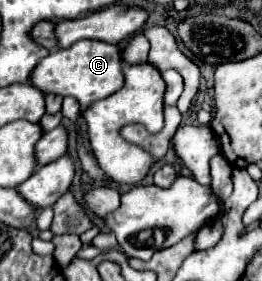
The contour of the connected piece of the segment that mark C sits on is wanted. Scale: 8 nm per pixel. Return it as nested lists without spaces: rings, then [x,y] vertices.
[[[81,39],[67,49],[59,49],[59,51],[49,53],[31,73],[31,83],[37,85],[43,93],[55,93],[55,95],[63,95],[63,97],[71,95],[79,101],[81,105],[79,125],[83,137],[82,142],[89,151],[92,151],[92,148],[83,112],[93,101],[105,99],[123,87],[123,79],[125,79],[123,77],[123,63],[125,61],[123,61],[121,49],[117,45],[105,43],[105,41]]]

